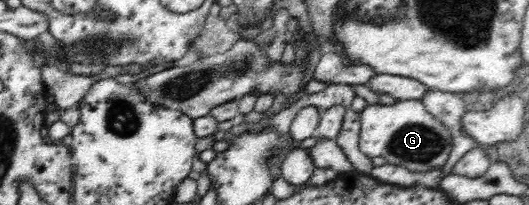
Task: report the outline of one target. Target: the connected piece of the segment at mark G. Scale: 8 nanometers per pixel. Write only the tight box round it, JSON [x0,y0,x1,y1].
[359,100,452,174]

